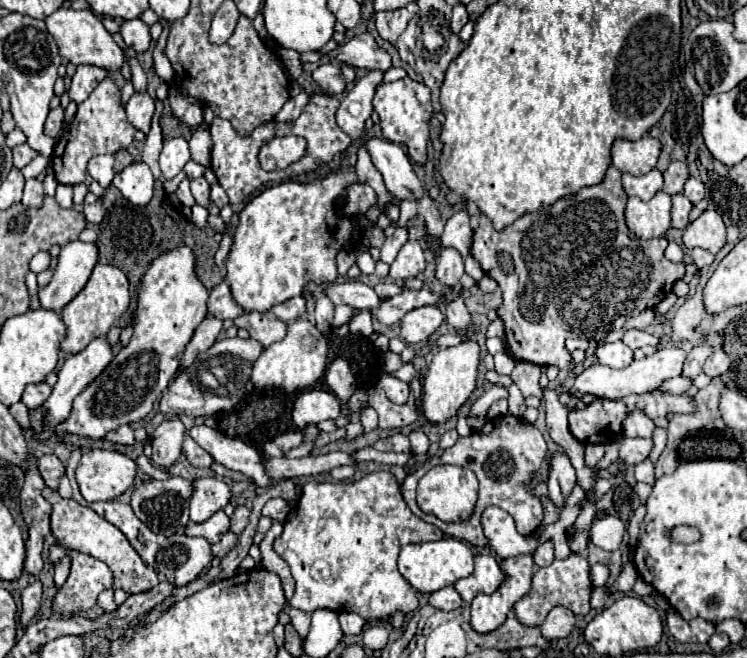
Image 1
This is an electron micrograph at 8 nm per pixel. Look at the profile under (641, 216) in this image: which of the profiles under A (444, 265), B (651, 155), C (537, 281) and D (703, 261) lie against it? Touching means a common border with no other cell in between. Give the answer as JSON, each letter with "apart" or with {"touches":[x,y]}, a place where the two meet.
{"A":"apart","B":"apart","C":{"touches":[631,231]},"D":"apart"}

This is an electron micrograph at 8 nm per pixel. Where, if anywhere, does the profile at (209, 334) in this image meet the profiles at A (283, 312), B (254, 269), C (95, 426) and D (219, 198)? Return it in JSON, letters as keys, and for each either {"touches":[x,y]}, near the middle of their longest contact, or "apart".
{"A":"apart","B":"apart","C":{"touches":[190,340]},"D":"apart"}

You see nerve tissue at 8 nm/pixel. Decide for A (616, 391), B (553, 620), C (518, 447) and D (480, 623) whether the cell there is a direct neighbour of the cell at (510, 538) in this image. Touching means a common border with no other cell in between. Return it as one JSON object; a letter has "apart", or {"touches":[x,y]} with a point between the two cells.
{"A":"apart","B":"apart","C":{"touches":[510,515]},"D":{"touches":[516,556]}}

